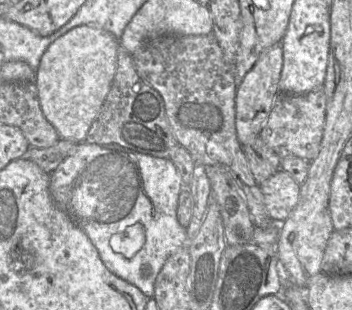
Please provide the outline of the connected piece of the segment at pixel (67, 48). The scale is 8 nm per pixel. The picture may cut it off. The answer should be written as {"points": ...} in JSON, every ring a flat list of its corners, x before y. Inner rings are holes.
{"points":[[77,26,52,42,43,53,35,75,41,111,60,139,85,142,91,124,98,116,117,70,118,42,112,34,94,26]]}

